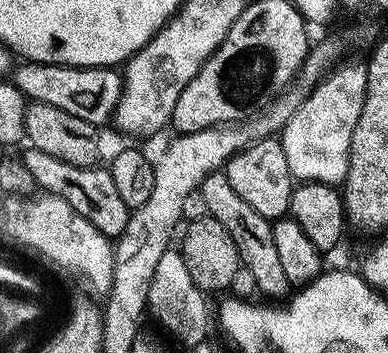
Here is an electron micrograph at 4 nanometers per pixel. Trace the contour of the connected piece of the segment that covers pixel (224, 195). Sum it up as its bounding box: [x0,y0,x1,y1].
[199,171,291,299]

